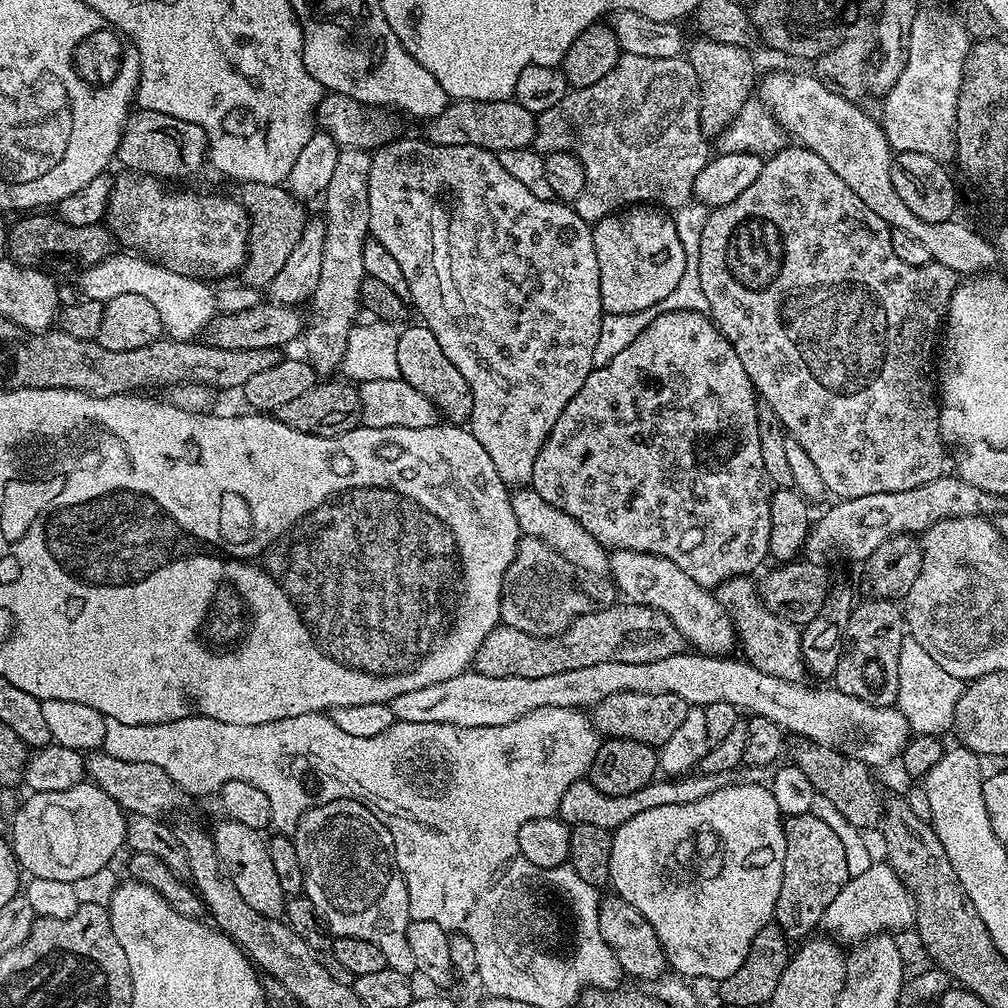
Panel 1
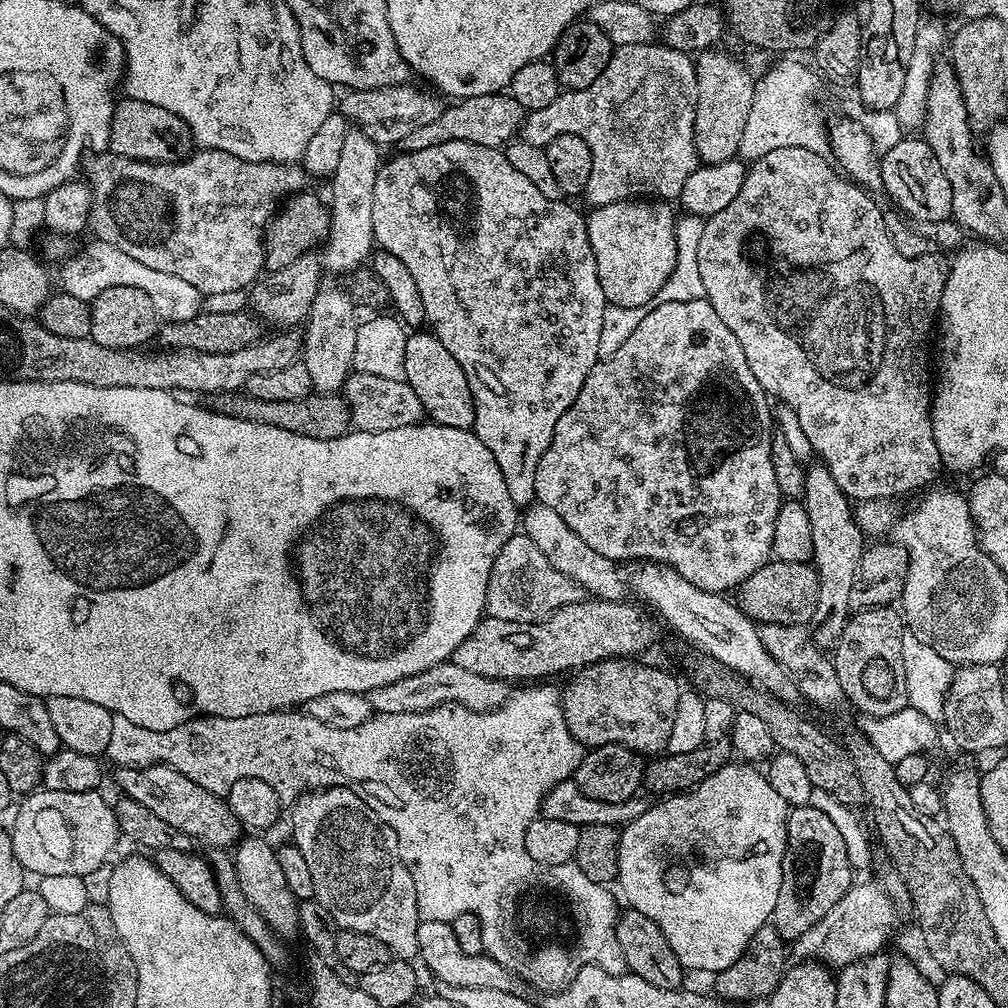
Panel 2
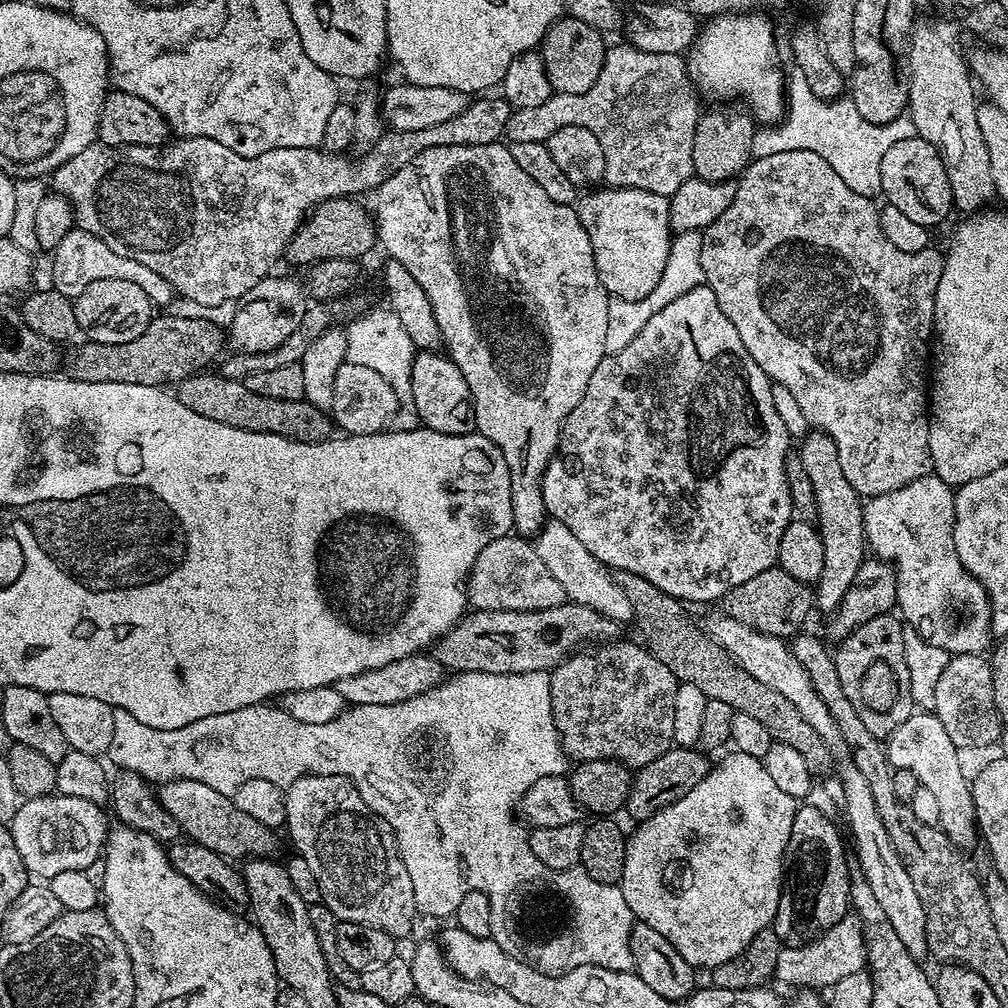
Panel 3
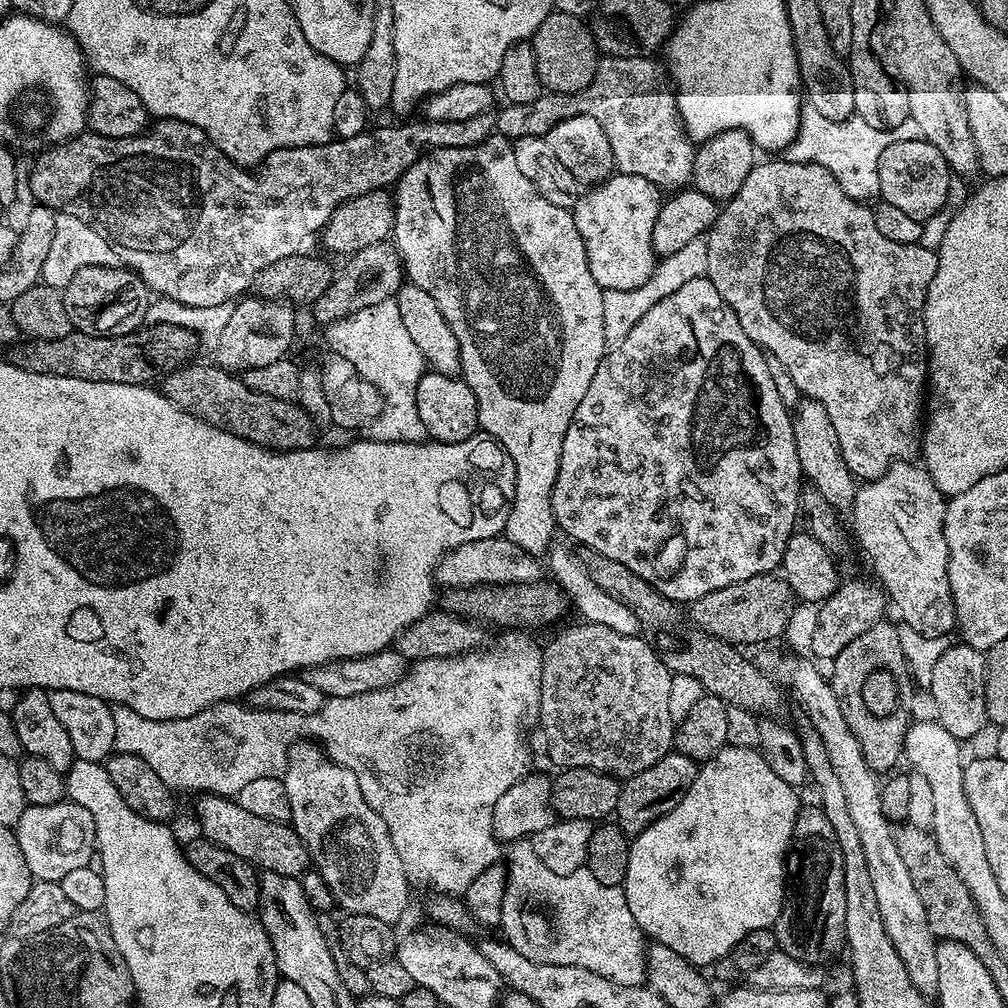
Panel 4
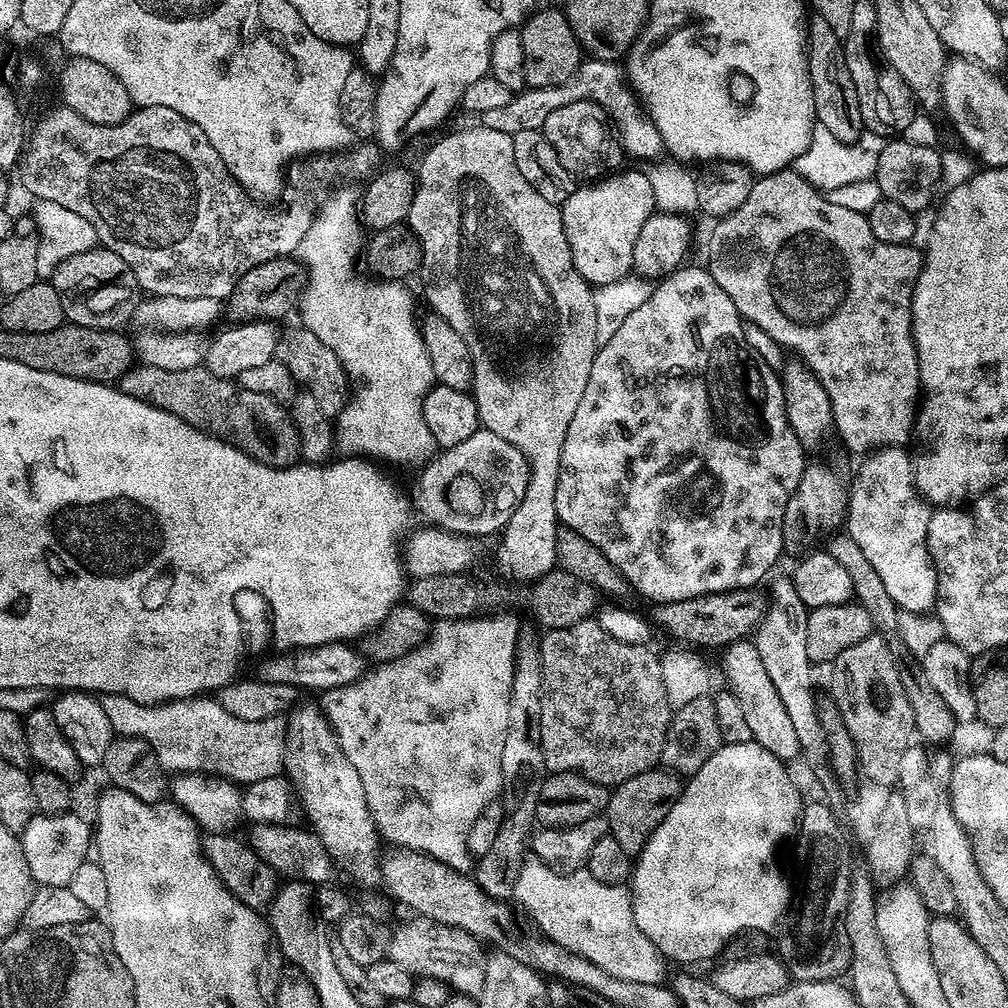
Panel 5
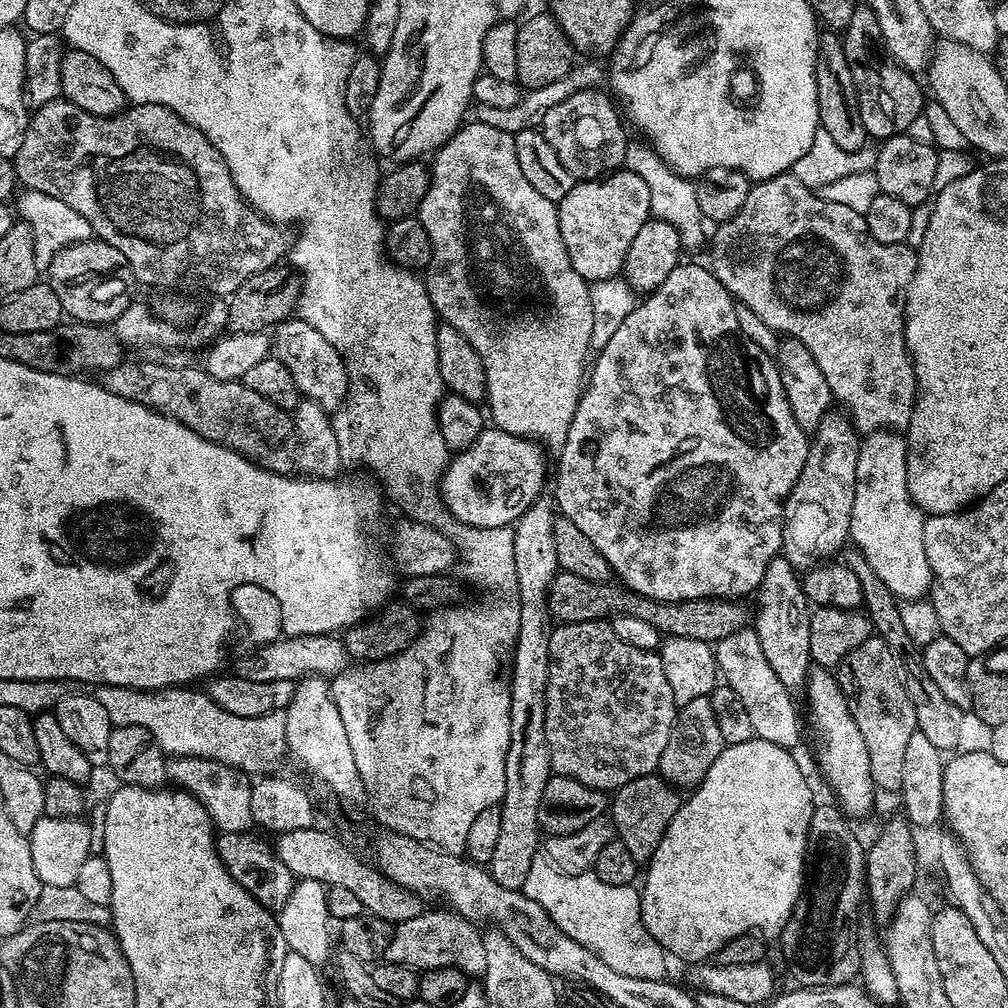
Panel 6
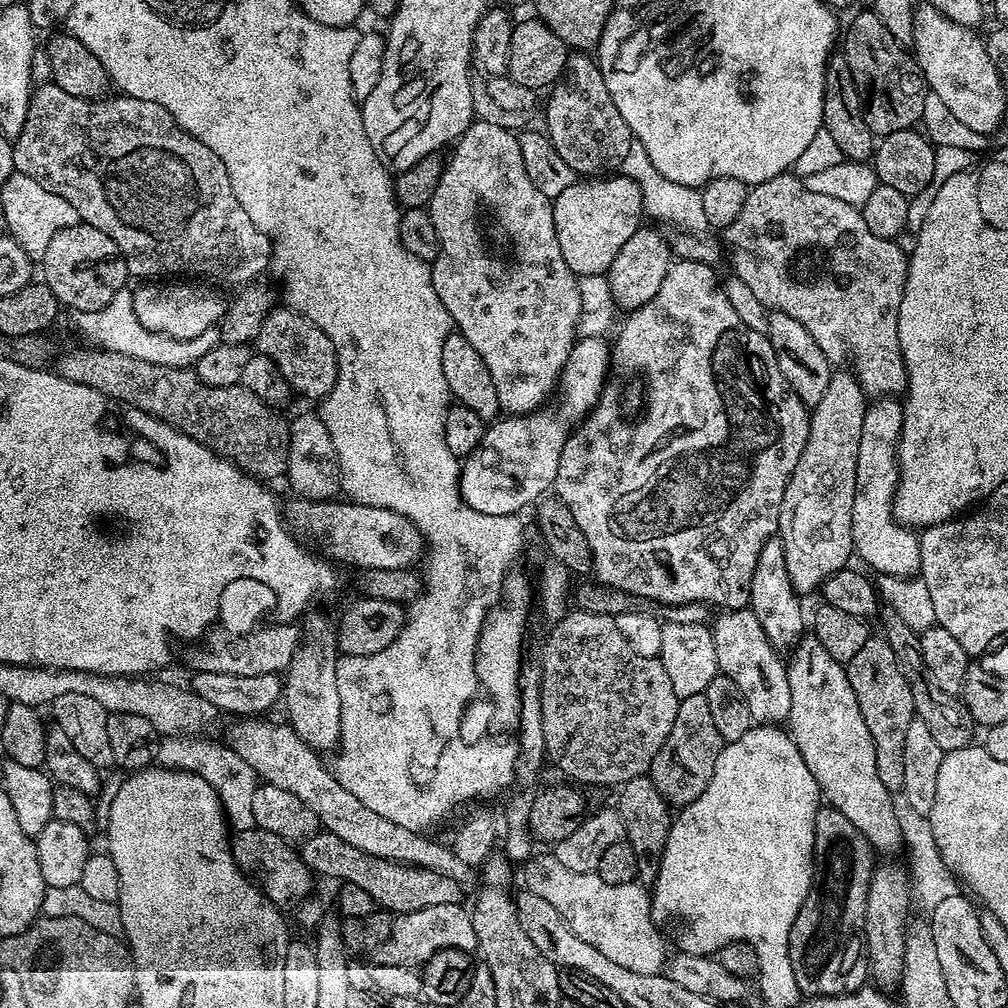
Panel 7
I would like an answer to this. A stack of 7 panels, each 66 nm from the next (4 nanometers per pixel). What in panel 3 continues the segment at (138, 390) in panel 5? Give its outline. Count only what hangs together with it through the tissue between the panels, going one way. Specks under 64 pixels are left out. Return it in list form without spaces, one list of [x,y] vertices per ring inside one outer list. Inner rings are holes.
[[[201,370],[195,376],[187,376],[179,381],[178,395],[182,403],[194,410],[194,414],[214,418],[214,422],[222,422],[238,430],[273,432],[282,438],[307,444],[323,444],[334,432],[331,415],[318,410],[318,406],[309,400],[286,402],[282,398],[262,398],[262,394],[254,394],[254,390],[245,386],[242,380],[231,380],[212,370]]]

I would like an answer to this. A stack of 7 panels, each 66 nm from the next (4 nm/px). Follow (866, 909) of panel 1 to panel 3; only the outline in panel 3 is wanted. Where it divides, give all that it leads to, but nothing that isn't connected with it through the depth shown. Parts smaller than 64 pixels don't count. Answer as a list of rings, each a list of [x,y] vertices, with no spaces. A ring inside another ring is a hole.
[[[849,914],[809,944],[799,944],[793,948],[781,947],[775,979],[784,984],[793,984],[793,989],[796,990],[828,990],[832,985],[842,982],[846,974],[865,971],[867,962],[866,942],[864,931],[860,928],[860,919],[855,914]]]

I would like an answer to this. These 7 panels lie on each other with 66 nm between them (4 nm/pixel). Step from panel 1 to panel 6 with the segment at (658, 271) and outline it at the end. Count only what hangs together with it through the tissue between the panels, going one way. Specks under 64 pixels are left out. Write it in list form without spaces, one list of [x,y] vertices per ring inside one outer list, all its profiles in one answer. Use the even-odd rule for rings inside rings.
[[[617,170],[599,180],[582,180],[573,183],[570,194],[558,202],[558,226],[562,230],[562,242],[566,242],[566,254],[570,254],[570,262],[578,274],[589,282],[610,280],[619,277],[624,270],[626,254],[630,250],[630,242],[638,230],[650,219],[650,189],[646,182],[631,170]]]

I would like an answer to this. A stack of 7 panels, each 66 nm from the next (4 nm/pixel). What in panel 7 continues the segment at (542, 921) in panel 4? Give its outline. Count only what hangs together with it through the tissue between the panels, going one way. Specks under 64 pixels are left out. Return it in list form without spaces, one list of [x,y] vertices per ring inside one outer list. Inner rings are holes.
[[[535,853],[531,860],[525,865],[527,891],[532,892],[536,897],[546,898],[548,902],[564,917],[565,924],[574,930],[574,934],[587,942],[590,946],[601,951],[618,966],[623,966],[638,974],[658,974],[665,965],[664,944],[666,945],[663,933],[653,921],[651,910],[651,895],[643,885],[632,881],[622,886],[612,886],[603,882],[596,872],[580,872],[568,870],[562,862],[558,862],[555,853]]]

